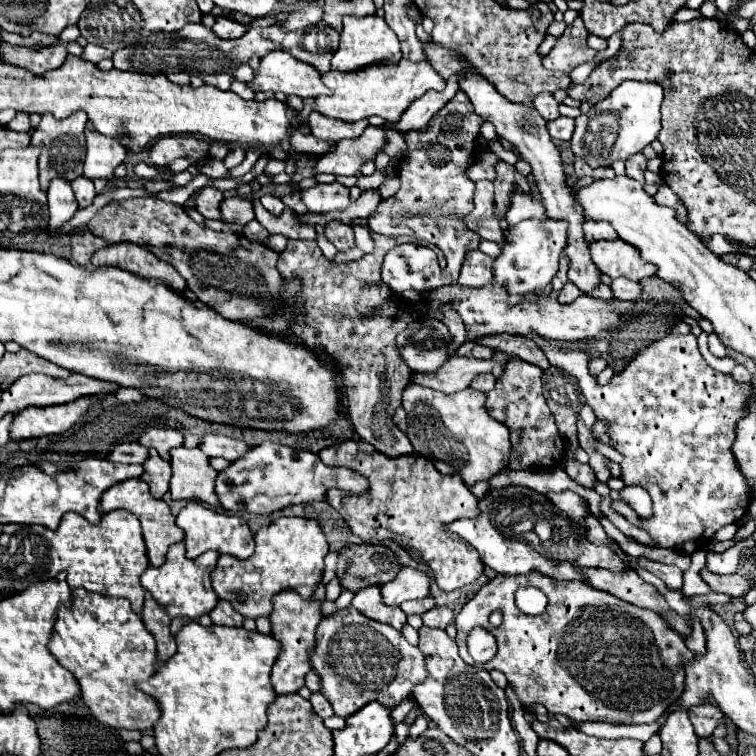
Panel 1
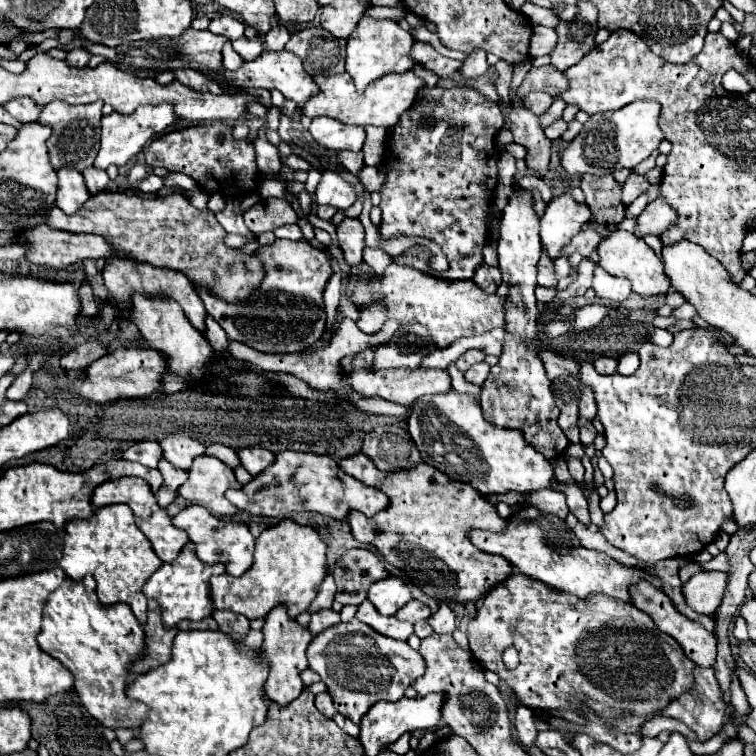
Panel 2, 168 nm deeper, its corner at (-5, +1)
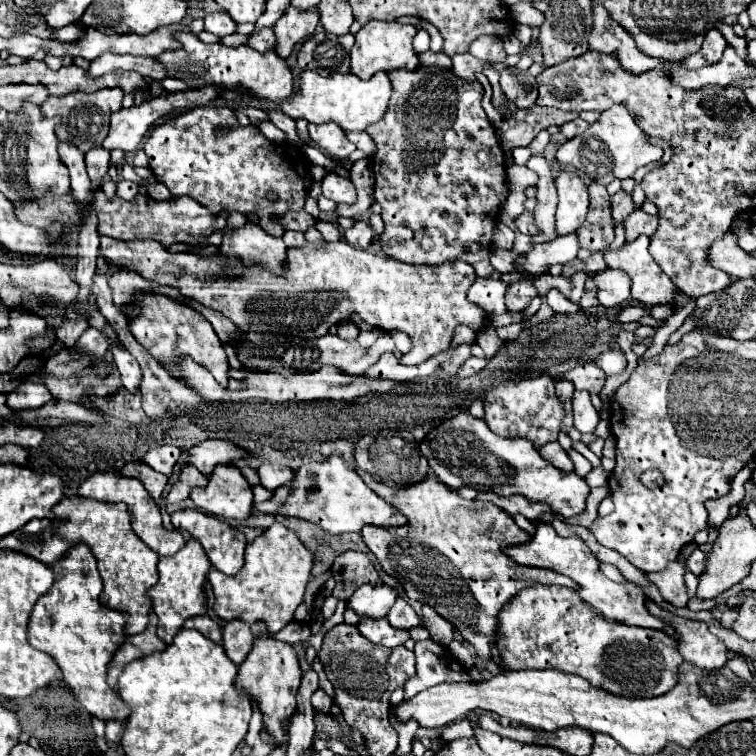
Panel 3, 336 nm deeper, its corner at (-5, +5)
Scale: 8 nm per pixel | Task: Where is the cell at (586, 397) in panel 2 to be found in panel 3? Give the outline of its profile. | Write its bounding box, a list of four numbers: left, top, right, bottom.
[564,362,606,394]

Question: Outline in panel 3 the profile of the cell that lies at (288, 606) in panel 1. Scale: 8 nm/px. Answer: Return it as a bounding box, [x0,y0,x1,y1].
[238,636,302,746]

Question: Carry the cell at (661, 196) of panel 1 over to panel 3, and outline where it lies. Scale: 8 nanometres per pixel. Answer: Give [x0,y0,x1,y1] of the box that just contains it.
[624,210,658,242]

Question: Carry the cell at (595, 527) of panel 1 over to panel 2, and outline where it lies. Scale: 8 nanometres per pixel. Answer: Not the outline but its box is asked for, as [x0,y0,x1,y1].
[410,390,590,526]

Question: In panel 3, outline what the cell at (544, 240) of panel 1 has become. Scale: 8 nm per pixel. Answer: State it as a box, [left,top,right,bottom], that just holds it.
[556,170,588,236]

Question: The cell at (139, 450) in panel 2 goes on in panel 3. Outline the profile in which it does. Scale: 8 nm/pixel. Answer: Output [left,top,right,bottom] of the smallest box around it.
[144,444,182,476]

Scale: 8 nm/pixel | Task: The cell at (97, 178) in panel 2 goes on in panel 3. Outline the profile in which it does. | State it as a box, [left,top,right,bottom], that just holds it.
[86,146,110,184]

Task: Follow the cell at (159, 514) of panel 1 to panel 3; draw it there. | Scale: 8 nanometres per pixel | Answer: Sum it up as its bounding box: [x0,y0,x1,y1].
[78,472,186,556]

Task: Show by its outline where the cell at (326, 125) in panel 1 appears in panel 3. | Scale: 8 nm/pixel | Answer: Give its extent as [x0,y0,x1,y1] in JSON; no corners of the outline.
[308,122,356,160]

